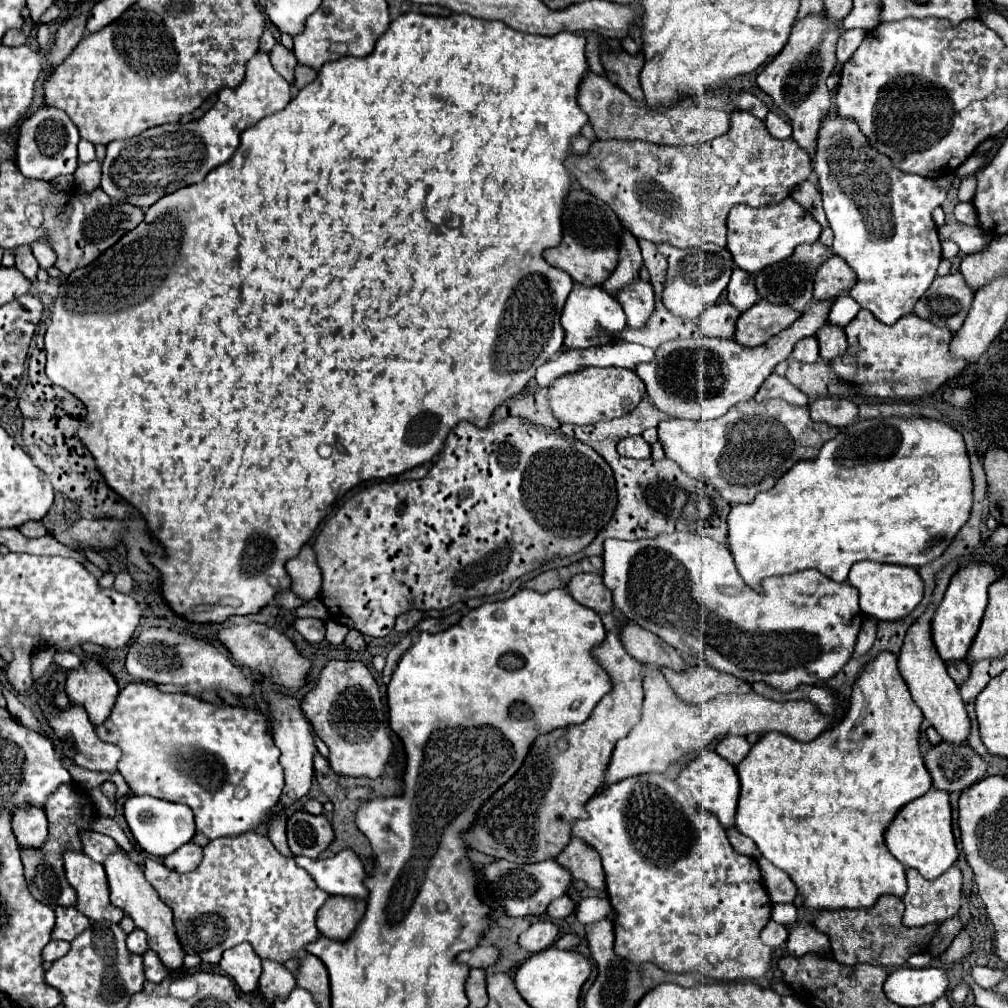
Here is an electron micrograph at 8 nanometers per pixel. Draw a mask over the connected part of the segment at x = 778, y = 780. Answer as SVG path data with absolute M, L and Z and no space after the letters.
M883 652L865 664L853 684L851 708L835 728L805 744L779 732L769 732L739 762L741 794L735 826L759 846L767 860L791 876L799 894L805 896L807 908L871 908L881 894L905 894L905 866L887 850L883 832L903 804L923 796L931 788L931 776L927 776L919 750L921 724L921 708L913 702L897 670L897 656Z

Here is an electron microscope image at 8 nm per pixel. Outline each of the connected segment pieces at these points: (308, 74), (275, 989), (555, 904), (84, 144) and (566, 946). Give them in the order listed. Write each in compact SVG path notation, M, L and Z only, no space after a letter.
M299 64L299 66L295 68L295 82L293 82L295 90L301 90L305 84L313 82L313 80L315 80L315 76L317 76L317 70L313 70L313 68L309 68L309 66Z
M261 960L263 962L263 974L259 980L259 990L265 994L269 1002L275 998L285 998L295 986L295 976L279 962L273 960Z
M561 896L561 898L553 900L553 902L549 904L549 908L547 908L547 914L549 914L549 918L553 918L553 920L567 918L571 912L573 912L573 902L569 900L569 896Z
M81 140L81 142L79 142L79 160L81 160L81 162L91 162L91 160L95 160L95 148L93 148L91 142L87 142L87 140Z
M565 934L565 936L559 936L557 940L555 940L555 948L559 948L559 950L573 950L575 946L579 944L579 938L577 936L573 936L573 934Z

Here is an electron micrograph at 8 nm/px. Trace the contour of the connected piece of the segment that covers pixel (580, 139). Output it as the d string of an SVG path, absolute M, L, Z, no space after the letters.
M581 134L571 142L571 150L573 150L573 154L585 156L585 154L589 152L589 148L591 148L591 142L589 142L585 136L581 136Z

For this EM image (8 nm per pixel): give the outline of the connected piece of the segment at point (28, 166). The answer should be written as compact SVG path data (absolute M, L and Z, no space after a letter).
M43 106L21 126L17 140L17 166L23 176L35 180L53 180L61 174L73 174L79 164L77 142L79 142L79 130L71 122L71 118L61 110Z

